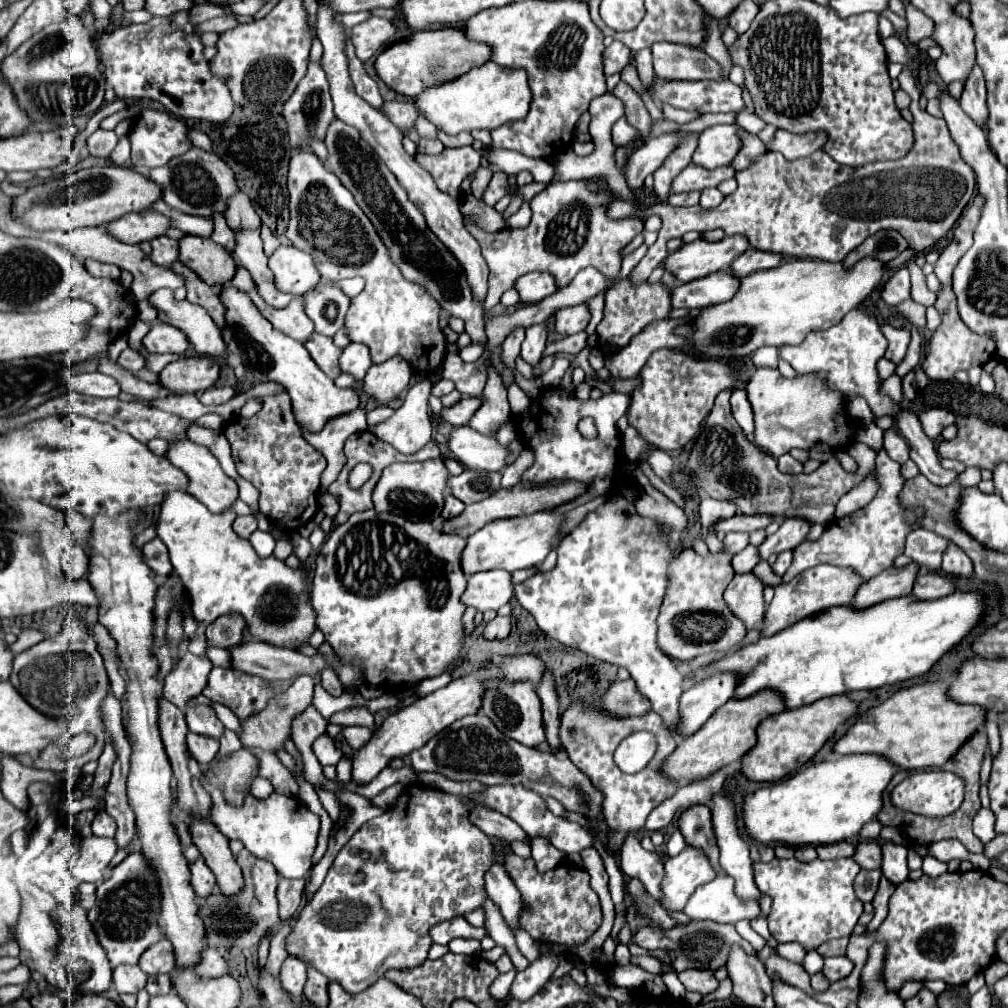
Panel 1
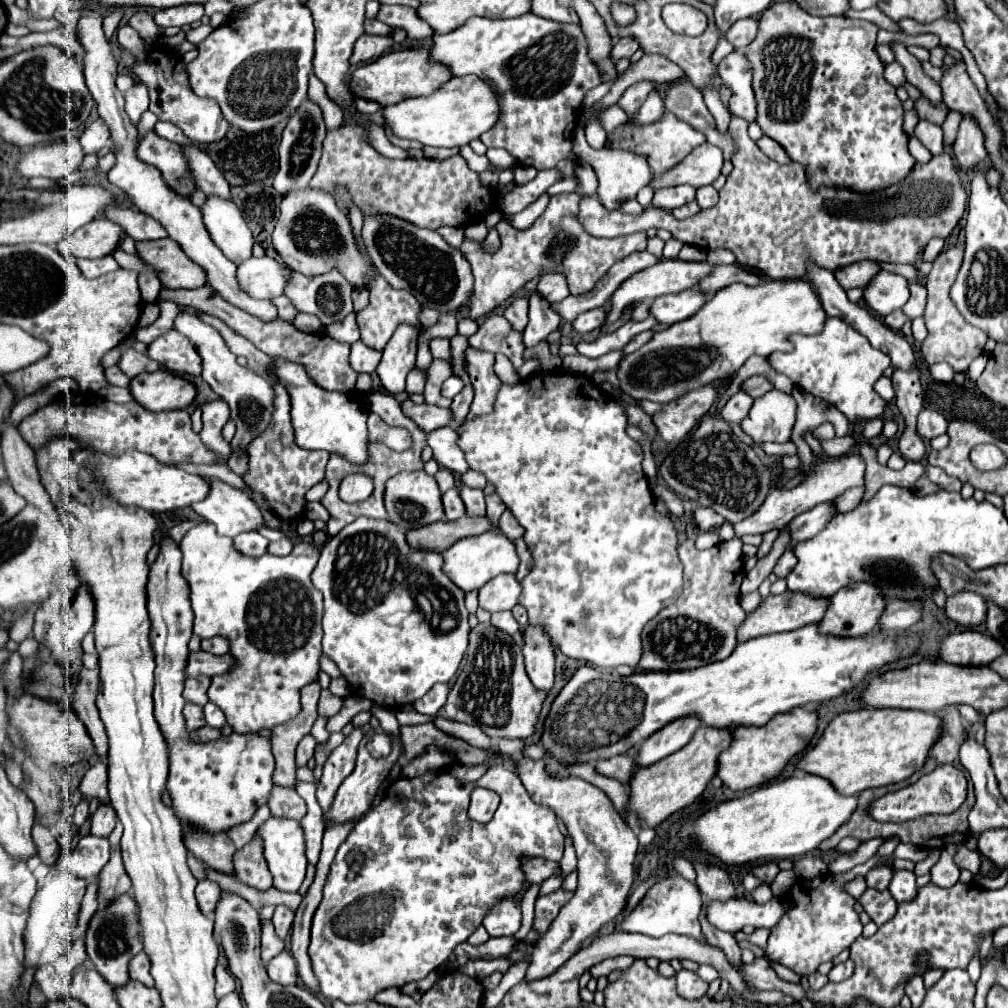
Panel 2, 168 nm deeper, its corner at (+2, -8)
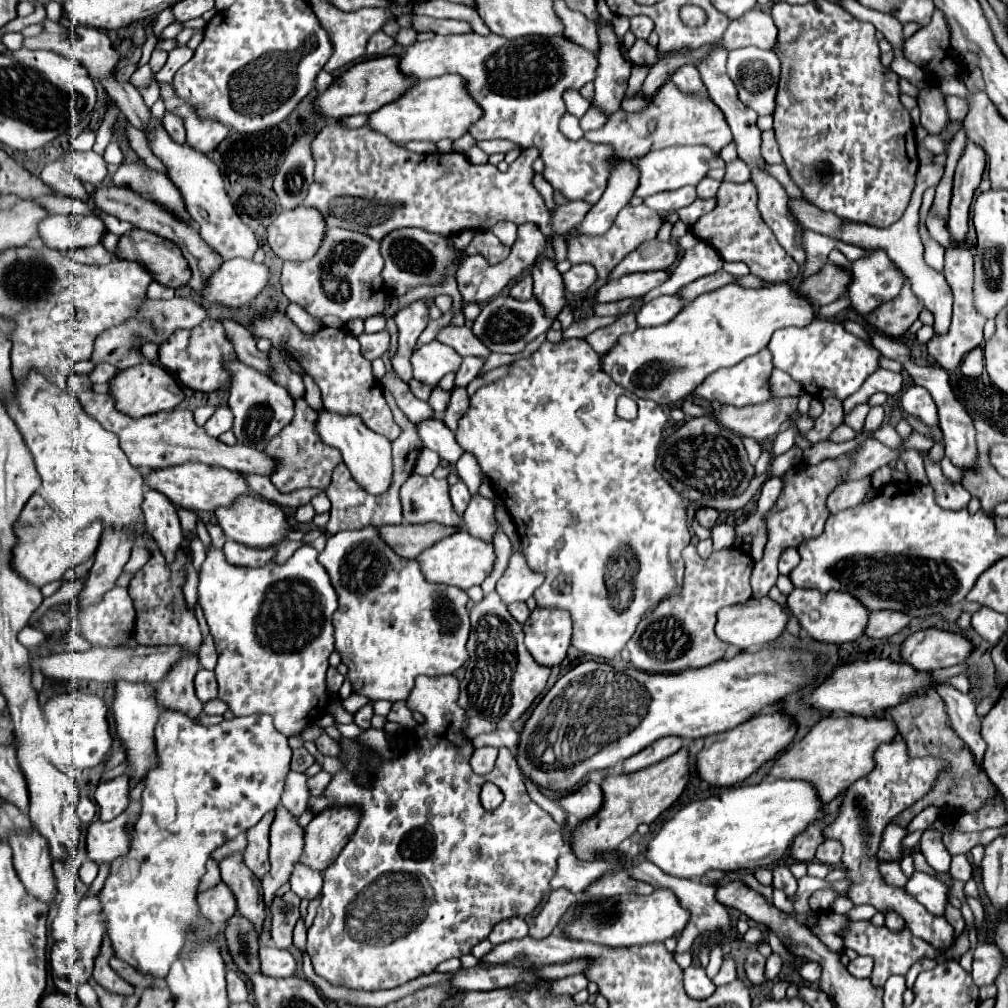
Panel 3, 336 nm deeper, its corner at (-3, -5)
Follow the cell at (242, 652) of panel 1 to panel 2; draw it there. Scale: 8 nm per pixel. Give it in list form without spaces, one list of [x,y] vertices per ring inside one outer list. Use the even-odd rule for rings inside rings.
[[[190,652],[188,656],[188,666],[186,672],[188,676],[196,676],[196,674],[208,674],[208,676],[218,676],[228,672],[228,668],[232,668],[234,660],[230,654],[224,656],[214,656],[210,652]]]

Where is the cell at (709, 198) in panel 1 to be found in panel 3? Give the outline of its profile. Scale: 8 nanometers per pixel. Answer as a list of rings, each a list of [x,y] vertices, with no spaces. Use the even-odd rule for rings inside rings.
[[[705,177],[705,179],[703,179],[699,185],[697,185],[697,197],[701,197],[701,199],[715,197],[715,195],[717,195],[719,185],[721,185],[721,181],[715,181],[715,179]]]

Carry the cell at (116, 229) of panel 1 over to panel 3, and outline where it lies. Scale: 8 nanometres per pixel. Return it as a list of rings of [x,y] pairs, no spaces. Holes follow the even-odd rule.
[[[49,215],[41,221],[39,239],[49,249],[69,251],[73,247],[89,247],[101,241],[103,223],[95,215]]]

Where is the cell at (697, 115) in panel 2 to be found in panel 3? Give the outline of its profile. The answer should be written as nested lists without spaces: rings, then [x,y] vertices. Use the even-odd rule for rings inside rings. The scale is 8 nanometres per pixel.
[[[683,65],[679,67],[673,75],[671,75],[671,81],[685,93],[707,93],[701,77],[699,77],[699,71],[695,65]]]

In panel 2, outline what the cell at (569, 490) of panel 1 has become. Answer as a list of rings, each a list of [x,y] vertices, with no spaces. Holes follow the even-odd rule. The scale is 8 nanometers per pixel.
[[[462,516],[460,520],[454,520],[454,522],[440,520],[418,530],[408,530],[406,538],[408,538],[408,544],[412,544],[412,548],[444,552],[452,544],[456,544],[456,540],[484,534],[492,528],[494,526],[488,516]]]

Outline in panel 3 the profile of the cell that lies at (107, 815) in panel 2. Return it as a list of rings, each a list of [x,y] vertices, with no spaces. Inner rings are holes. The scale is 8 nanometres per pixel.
[[[123,773],[115,779],[99,783],[95,791],[95,801],[99,805],[99,819],[111,821],[121,815],[129,805],[129,775]]]

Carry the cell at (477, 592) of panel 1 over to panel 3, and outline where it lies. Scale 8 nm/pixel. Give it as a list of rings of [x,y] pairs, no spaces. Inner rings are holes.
[[[513,551],[503,577],[497,581],[497,593],[507,605],[515,601],[527,601],[541,583],[543,573],[533,571],[527,565],[523,551]]]

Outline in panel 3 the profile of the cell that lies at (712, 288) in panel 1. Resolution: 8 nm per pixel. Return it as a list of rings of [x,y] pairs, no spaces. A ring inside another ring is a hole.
[[[661,295],[657,299],[651,299],[649,303],[637,309],[637,327],[663,325],[671,321],[681,309],[683,309],[683,303],[677,295]]]

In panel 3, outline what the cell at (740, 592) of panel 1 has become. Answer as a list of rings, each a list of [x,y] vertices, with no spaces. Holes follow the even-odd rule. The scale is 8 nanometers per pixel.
[[[859,445],[853,451],[847,451],[835,459],[825,459],[817,465],[801,465],[801,467],[791,467],[785,475],[783,475],[783,489],[781,495],[777,497],[775,505],[771,507],[771,511],[765,513],[765,523],[767,523],[767,543],[765,543],[765,551],[763,551],[763,559],[754,562],[751,574],[751,589],[753,589],[753,597],[761,599],[769,593],[769,589],[775,585],[779,573],[777,573],[777,559],[779,555],[787,549],[787,547],[797,547],[801,541],[817,537],[823,531],[823,525],[829,517],[829,509],[827,509],[827,497],[829,493],[841,485],[853,465],[853,455],[855,451],[859,451]]]

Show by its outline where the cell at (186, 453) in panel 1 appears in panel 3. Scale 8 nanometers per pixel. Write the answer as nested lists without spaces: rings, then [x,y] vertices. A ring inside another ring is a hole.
[[[243,495],[231,507],[217,509],[215,515],[217,515],[217,523],[223,527],[227,539],[237,541],[237,543],[241,543],[245,547],[251,547],[251,549],[275,547],[291,531],[287,515],[283,513],[283,509],[279,505],[275,505],[273,501],[267,501],[259,495]]]

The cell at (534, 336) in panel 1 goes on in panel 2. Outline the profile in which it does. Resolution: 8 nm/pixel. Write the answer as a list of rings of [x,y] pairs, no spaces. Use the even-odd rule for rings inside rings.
[[[536,292],[530,296],[530,314],[528,314],[528,318],[530,318],[530,322],[524,330],[524,346],[526,348],[534,348],[536,344],[544,342],[560,326],[560,316]]]

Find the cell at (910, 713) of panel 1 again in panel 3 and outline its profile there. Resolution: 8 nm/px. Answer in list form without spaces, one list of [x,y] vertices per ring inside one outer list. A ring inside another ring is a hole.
[[[855,715],[821,719],[799,743],[787,747],[769,771],[773,779],[809,781],[821,795],[821,803],[829,803],[841,795],[853,781],[865,777],[873,769],[873,753],[881,743],[889,743],[897,733],[893,719],[867,719]]]

